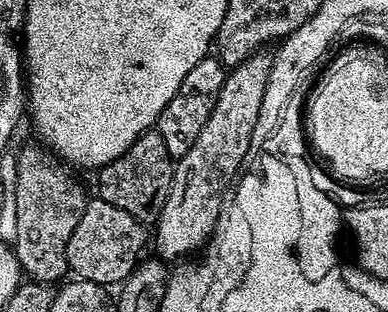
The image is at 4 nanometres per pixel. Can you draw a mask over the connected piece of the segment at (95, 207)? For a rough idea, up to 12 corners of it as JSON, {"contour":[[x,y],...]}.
{"contour":[[91,197],[72,228],[67,267],[105,288],[125,282],[148,234]]}

